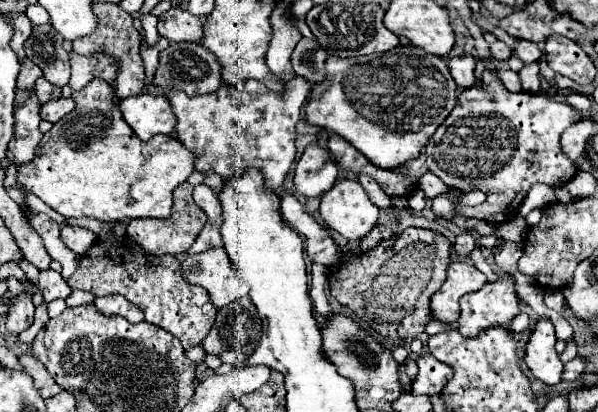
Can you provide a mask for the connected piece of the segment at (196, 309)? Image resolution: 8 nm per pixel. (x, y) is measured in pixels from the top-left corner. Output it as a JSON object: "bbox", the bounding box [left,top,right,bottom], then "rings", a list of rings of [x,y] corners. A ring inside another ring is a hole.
{"bbox":[67,223,217,349],"rings":[[[117,223],[115,235],[119,235],[121,243],[99,239],[83,255],[77,271],[67,279],[69,287],[91,291],[97,297],[121,293],[145,313],[147,323],[155,323],[161,329],[179,337],[185,349],[201,345],[201,341],[209,335],[217,315],[217,307],[209,301],[207,291],[203,287],[187,285],[187,281],[183,281],[181,263],[173,255],[153,257],[135,247],[133,241],[127,239],[123,223]]]}

